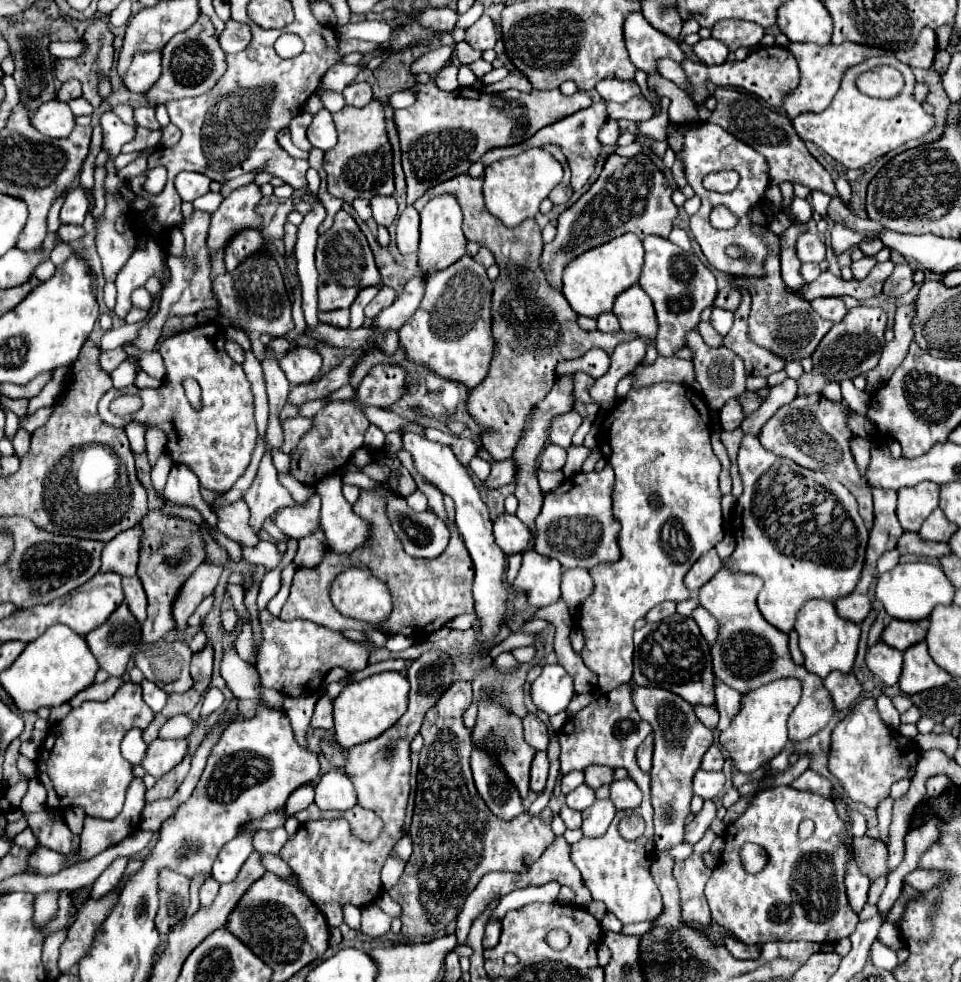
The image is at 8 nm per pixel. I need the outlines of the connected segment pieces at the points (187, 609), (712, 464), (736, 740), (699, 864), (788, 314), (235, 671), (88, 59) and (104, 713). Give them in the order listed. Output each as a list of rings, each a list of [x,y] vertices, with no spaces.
[[[201,565],[191,573],[185,585],[181,585],[181,593],[177,593],[177,601],[173,601],[173,619],[177,623],[177,631],[187,629],[187,619],[195,613],[199,603],[213,593],[221,577],[221,571],[223,569],[215,565]]]
[[[655,383],[651,387],[641,387],[637,391],[629,391],[625,395],[625,399],[621,399],[617,403],[617,407],[611,411],[611,427],[609,427],[609,463],[615,471],[615,489],[613,489],[613,513],[615,517],[621,521],[621,533],[619,533],[619,547],[621,547],[621,559],[615,561],[615,563],[603,563],[603,565],[597,565],[593,567],[589,573],[595,581],[595,591],[589,599],[583,601],[581,609],[579,609],[579,627],[583,629],[585,633],[585,647],[581,651],[581,657],[585,661],[585,665],[589,669],[593,669],[597,675],[599,675],[599,689],[603,693],[615,689],[617,685],[621,683],[629,683],[631,677],[633,677],[633,625],[635,621],[643,619],[645,613],[649,609],[653,609],[655,605],[663,603],[663,601],[685,601],[691,597],[691,591],[683,585],[683,577],[687,575],[687,571],[693,567],[693,563],[703,555],[707,553],[711,547],[715,547],[721,539],[723,539],[723,517],[721,517],[721,491],[719,491],[719,483],[717,483],[717,477],[719,477],[719,471],[721,471],[721,465],[711,449],[711,441],[709,441],[709,435],[711,435],[711,415],[709,415],[709,409],[707,409],[707,403],[703,401],[703,397],[695,395],[693,389],[687,389],[685,385],[679,385],[679,383]]]
[[[784,678],[763,685],[741,697],[741,709],[731,725],[719,735],[720,744],[729,751],[733,765],[743,773],[757,771],[763,763],[779,755],[787,743],[787,717],[801,697],[801,683]]]
[[[707,829],[703,839],[695,845],[695,851],[689,859],[675,861],[673,867],[673,877],[679,885],[681,891],[681,907],[683,907],[683,921],[695,923],[695,925],[709,925],[711,915],[709,915],[709,905],[703,895],[703,887],[707,879],[711,877],[711,869],[705,867],[701,853],[709,851],[711,843],[717,839],[717,835]]]
[[[771,231],[765,233],[765,239],[771,245],[771,255],[765,261],[765,277],[743,277],[745,287],[751,293],[753,305],[749,313],[749,339],[755,345],[761,345],[763,349],[769,349],[771,353],[777,353],[779,357],[785,357],[785,361],[795,361],[803,357],[811,357],[817,349],[819,341],[827,335],[827,331],[833,327],[831,321],[821,319],[809,301],[797,297],[795,293],[789,293],[789,289],[783,285],[781,271],[779,271],[779,237]]]
[[[241,621],[235,627],[235,633],[223,633],[223,657],[221,657],[221,677],[237,699],[263,701],[271,709],[283,709],[285,695],[279,695],[273,689],[265,689],[259,683],[259,673],[249,663],[241,661],[235,649],[235,641],[241,633]]]
[[[97,17],[87,25],[85,35],[81,37],[85,45],[85,53],[75,59],[55,59],[59,81],[63,79],[79,79],[83,83],[83,97],[93,105],[101,105],[101,97],[97,93],[97,71],[109,73],[113,65],[113,33],[109,29],[107,19]]]
[[[131,681],[123,683],[123,687],[103,703],[85,701],[81,707],[71,709],[69,715],[55,725],[55,741],[53,747],[49,749],[49,759],[37,759],[37,779],[47,789],[47,809],[63,811],[71,805],[77,805],[89,817],[99,817],[99,819],[117,817],[123,809],[125,791],[133,781],[133,765],[127,759],[123,759],[119,751],[121,739],[133,727],[143,731],[151,721],[153,721],[153,711],[143,701],[141,685],[135,685]]]

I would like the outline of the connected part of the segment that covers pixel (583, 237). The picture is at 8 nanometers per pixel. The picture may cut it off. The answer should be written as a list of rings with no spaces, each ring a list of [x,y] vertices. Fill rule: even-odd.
[[[641,153],[631,159],[609,155],[601,175],[589,187],[589,191],[583,193],[577,203],[573,203],[567,211],[559,215],[557,237],[543,247],[541,269],[545,271],[547,283],[553,289],[561,289],[563,287],[561,275],[575,257],[623,233],[635,233],[639,239],[645,239],[647,235],[667,237],[673,229],[673,219],[677,217],[677,207],[671,201],[671,193],[673,189],[667,185],[663,173],[655,167],[649,155]],[[633,195],[639,195],[639,197],[633,197]]]

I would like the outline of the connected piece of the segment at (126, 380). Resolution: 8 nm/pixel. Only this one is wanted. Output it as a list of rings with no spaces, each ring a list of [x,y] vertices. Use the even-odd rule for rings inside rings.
[[[128,357],[111,373],[113,387],[121,389],[121,387],[125,387],[125,385],[129,385],[129,383],[135,383],[135,375],[137,375],[139,369],[141,369],[141,367],[139,363],[137,363],[137,360]]]

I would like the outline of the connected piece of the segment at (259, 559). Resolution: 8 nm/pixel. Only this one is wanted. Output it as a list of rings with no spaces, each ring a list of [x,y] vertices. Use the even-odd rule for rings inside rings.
[[[259,541],[255,547],[241,545],[241,549],[243,549],[243,557],[247,563],[263,563],[269,569],[275,569],[279,565],[279,561],[283,559],[277,545],[269,543],[269,541]]]

